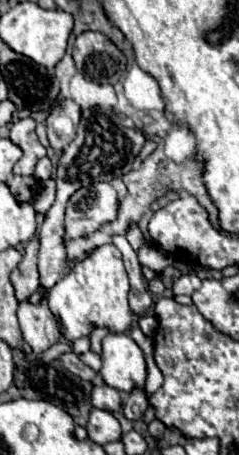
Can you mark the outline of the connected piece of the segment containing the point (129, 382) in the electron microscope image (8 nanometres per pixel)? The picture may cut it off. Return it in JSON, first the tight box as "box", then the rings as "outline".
{"box":[99,333,147,393],"outline":[[[109,333],[101,341],[101,371],[99,375],[109,387],[129,393],[133,387],[143,387],[147,365],[141,347],[127,333]]]}

